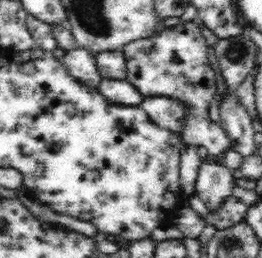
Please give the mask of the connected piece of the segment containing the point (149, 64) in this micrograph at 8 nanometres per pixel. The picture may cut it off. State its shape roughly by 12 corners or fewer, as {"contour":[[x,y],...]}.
{"contour":[[183,22],[123,47],[145,97],[185,100],[184,143],[233,149],[209,119],[207,41]]}

